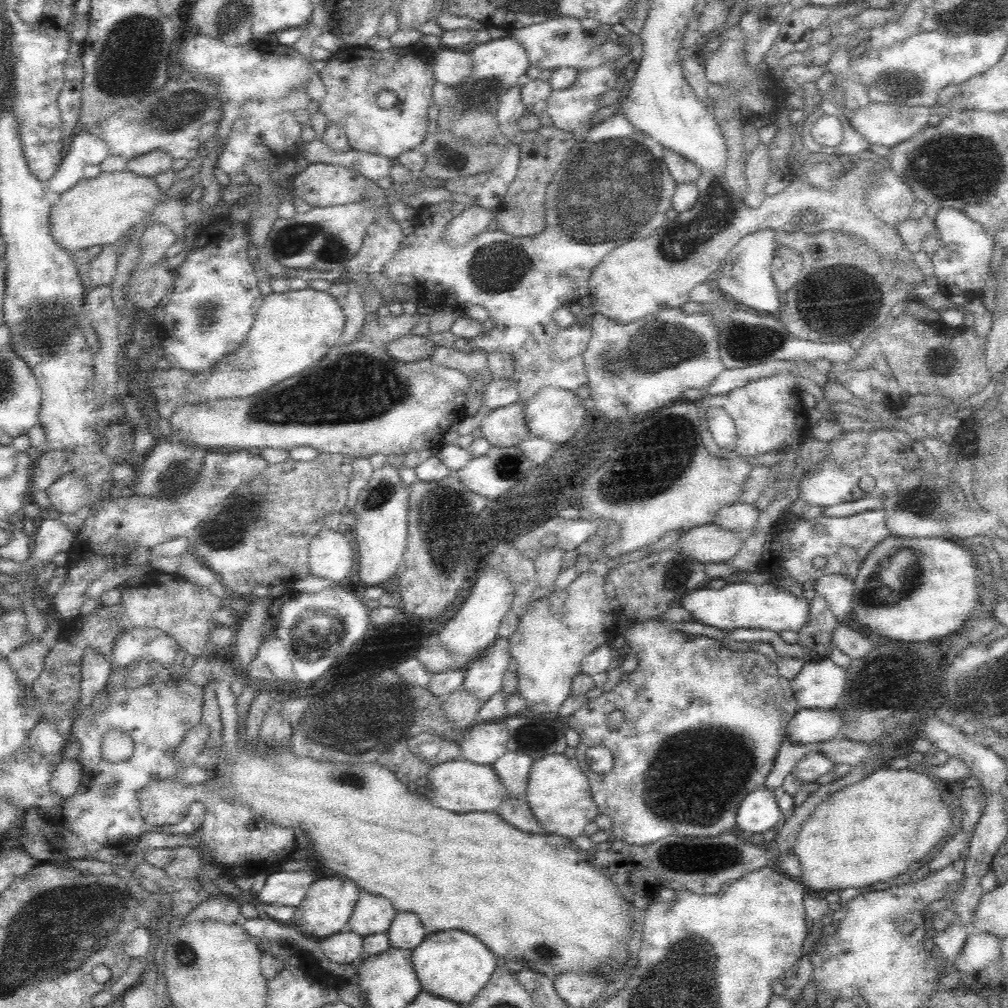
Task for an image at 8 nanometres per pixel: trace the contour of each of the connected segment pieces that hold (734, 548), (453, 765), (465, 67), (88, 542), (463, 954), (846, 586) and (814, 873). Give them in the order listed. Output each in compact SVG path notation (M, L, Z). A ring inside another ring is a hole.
M712 522L682 533L676 544L682 556L705 565L730 562L744 543L740 535L724 531Z
M466 759L451 760L434 765L428 772L428 786L421 790L432 796L431 802L443 809L458 813L474 811L495 812L495 808L506 798L506 789L499 783L492 765L478 765Z
M444 46L434 50L432 71L436 82L453 87L472 74L472 59L468 48L463 51Z
M210 450L206 454L202 473L184 494L176 498L146 498L133 494L129 497L110 496L96 500L82 530L76 533L73 548L67 553L65 566L68 577L63 587L51 598L60 618L71 620L78 617L86 598L86 588L94 580L110 572L110 568L125 565L131 552L141 548L150 549L174 538L193 538L197 526L209 518L217 506L222 505L246 480L262 475L268 466L269 463L260 455L250 456L244 450L234 450L228 454Z
M448 930L427 936L412 950L411 961L422 991L452 1000L456 1005L473 1002L500 963L478 938L462 930Z
M825 574L815 581L815 594L826 599L829 609L834 613L837 620L843 623L850 621L850 610L853 605L853 580L841 574Z
M916 766L900 770L875 770L860 782L823 798L814 814L805 818L791 846L802 869L802 885L806 884L808 890L866 888L896 878L908 870L912 862L918 862L926 852L930 852L950 828L952 818L934 781L920 772Z

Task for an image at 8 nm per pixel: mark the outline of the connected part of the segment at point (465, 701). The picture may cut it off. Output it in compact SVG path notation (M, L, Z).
M458 690L445 696L441 707L454 728L467 730L477 723L476 718L481 705L476 695Z

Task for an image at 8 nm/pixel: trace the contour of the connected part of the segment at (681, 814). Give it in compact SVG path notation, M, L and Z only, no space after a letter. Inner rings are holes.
M650 618L644 622L631 623L626 630L624 630L625 642L628 643L632 652L636 653L638 657L638 664L636 669L630 673L624 673L621 676L620 682L617 686L604 692L602 695L589 699L589 701L568 716L568 724L570 728L574 728L580 735L580 744L576 750L576 758L582 772L585 772L589 780L589 791L592 795L593 801L598 807L599 814L606 814L610 816L613 824L610 829L615 839L627 842L631 845L644 846L656 842L668 835L678 835L683 837L713 837L720 832L725 833L732 828L736 832L735 818L740 804L740 801L750 794L756 788L763 788L766 775L774 766L780 745L786 739L786 727L788 721L796 714L796 704L798 701L791 689L791 682L780 676L777 671L777 664L768 659L762 652L754 652L753 649L743 651L732 651L725 646L725 642L712 640L706 635L689 635L683 631L674 630L664 625L664 620ZM708 648L716 648L720 650L716 660L710 660L704 656L704 652ZM614 710L620 710L624 714L623 721L616 729L612 728L608 718ZM604 744L607 746L614 758L613 767L610 772L598 773L592 771L586 763L586 750L590 746Z

